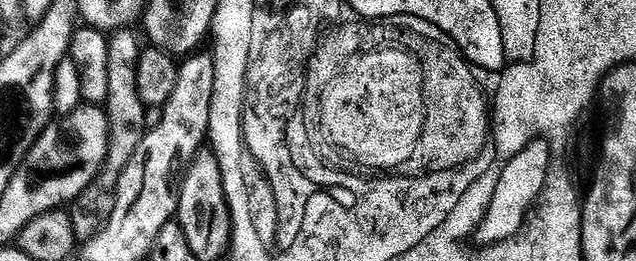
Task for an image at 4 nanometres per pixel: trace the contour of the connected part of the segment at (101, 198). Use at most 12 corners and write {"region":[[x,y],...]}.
{"region":[[131,28],[109,44],[111,144],[71,214],[75,236],[103,229],[119,174],[148,129],[137,92],[141,43]]}

